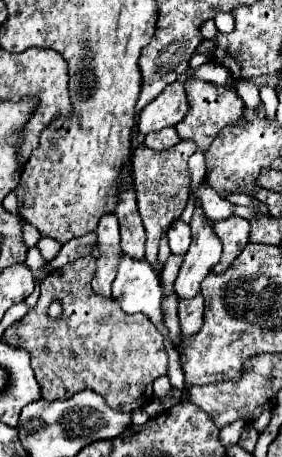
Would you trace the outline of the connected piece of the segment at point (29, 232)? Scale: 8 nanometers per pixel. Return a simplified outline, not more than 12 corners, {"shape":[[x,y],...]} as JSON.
{"shape":[[23,218],[23,242],[27,246],[35,246],[39,240],[39,232],[29,226]]}

